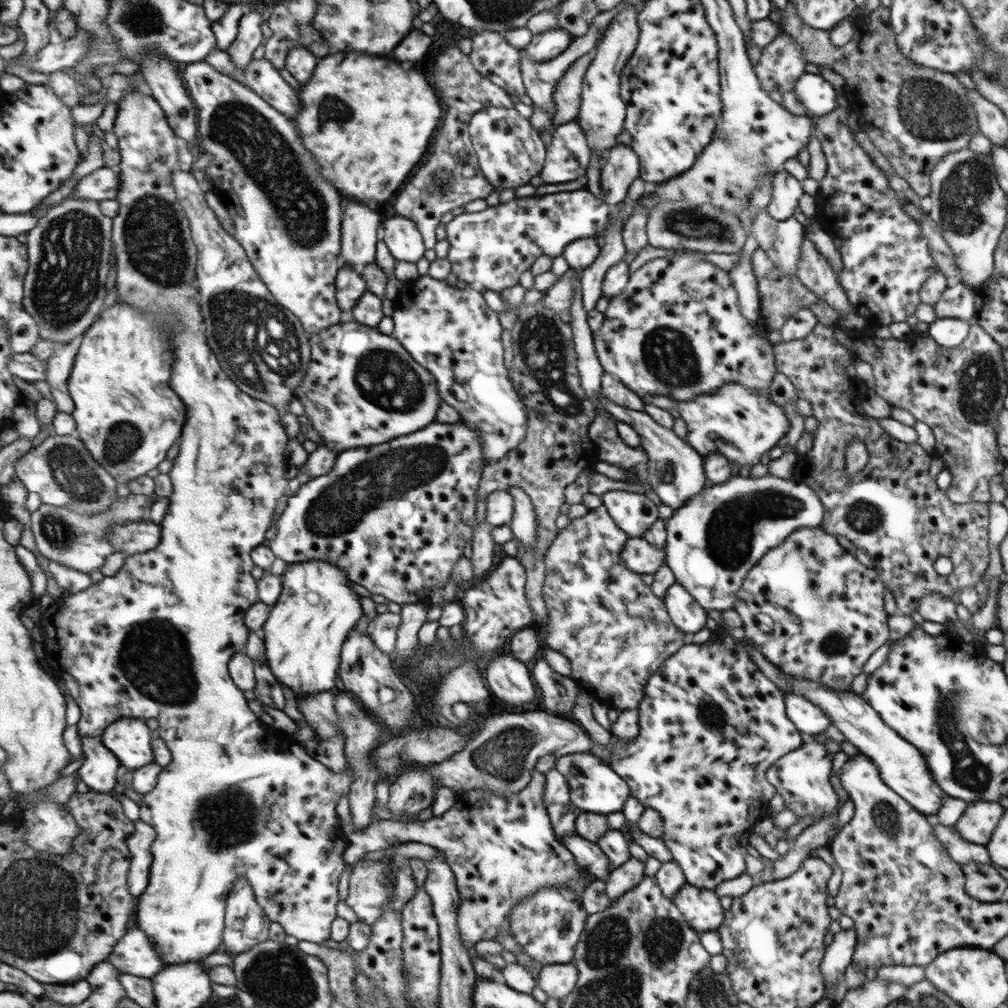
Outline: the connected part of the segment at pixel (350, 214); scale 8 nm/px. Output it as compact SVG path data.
M345 198L345 215L343 228L343 257L345 263L371 265L376 254L376 236L380 214L370 210L364 203L352 202Z

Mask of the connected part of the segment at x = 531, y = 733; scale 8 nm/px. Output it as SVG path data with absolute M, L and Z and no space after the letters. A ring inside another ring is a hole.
M536 708L518 713L491 714L479 733L450 758L426 767L437 788L448 786L457 793L480 788L496 796L516 794L528 786L529 774L540 758L548 754L560 758L592 749L592 740L578 722Z

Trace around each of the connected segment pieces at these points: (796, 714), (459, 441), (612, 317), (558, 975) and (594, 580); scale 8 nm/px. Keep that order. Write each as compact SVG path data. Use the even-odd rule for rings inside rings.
M792 692L786 693L787 716L800 732L818 735L830 727L831 719L820 705Z
M438 421L428 424L423 430L404 435L398 439L392 439L390 444L377 444L372 447L358 447L348 449L339 453L334 471L327 476L317 477L301 486L299 491L286 500L285 508L280 515L280 519L275 527L275 534L271 536L270 547L274 549L276 556L291 563L310 562L312 560L326 560L332 562L348 576L352 582L364 586L372 594L384 596L390 602L396 604L419 604L428 598L428 588L441 586L448 580L448 576L454 570L454 564L464 554L464 548L472 540L472 528L476 524L476 492L478 482L483 478L482 468L484 468L484 453L480 433L468 427L464 421L457 423L440 424Z
M680 251L677 255L650 260L647 264L638 268L636 272L631 272L630 282L628 282L623 294L610 298L609 305L603 315L604 322L602 322L602 326L598 332L593 333L596 356L606 373L619 378L639 396L667 396L675 402L686 401L703 394L712 394L712 392L716 392L720 387L723 387L724 384L732 382L744 384L752 390L765 392L769 390L768 386L772 384L772 380L776 376L778 362L774 362L775 350L772 350L774 346L768 340L764 340L758 334L758 330L754 330L748 319L742 315L742 311L738 307L738 293L732 286L728 272L706 260L703 253Z
M571 962L569 964L554 964L542 966L538 979L540 989L549 997L563 1001L578 987L579 970Z
M604 507L589 510L585 516L568 521L546 551L546 582L543 596L550 610L546 626L548 648L560 652L571 664L571 678L594 700L609 708L641 709L647 683L664 662L684 645L686 633L666 614L664 600L657 598L642 582L642 575L624 564L622 552L630 538L615 524Z

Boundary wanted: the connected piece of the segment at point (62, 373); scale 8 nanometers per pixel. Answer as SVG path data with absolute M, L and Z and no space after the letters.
M76 342L61 345L50 360L48 368L48 378L50 386L59 388L67 386L69 388L70 377L72 376L76 360L81 351L81 345Z

